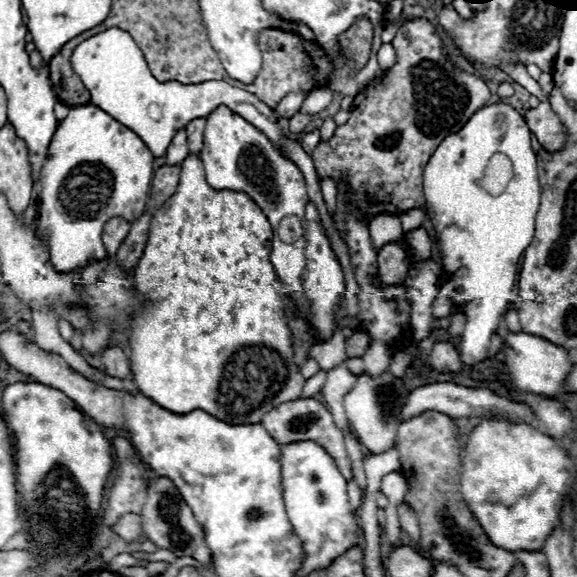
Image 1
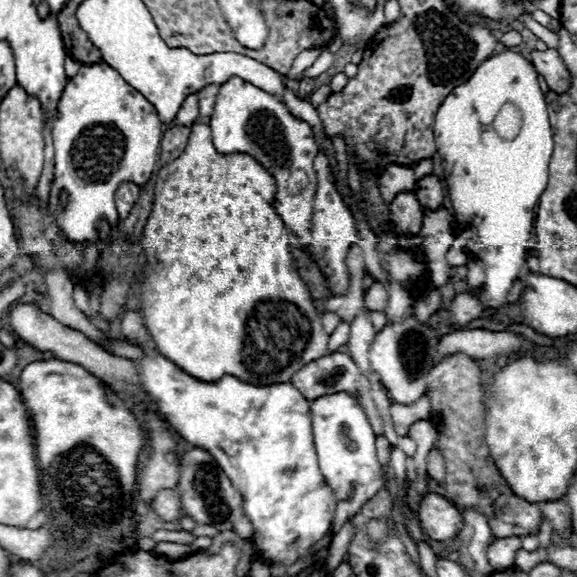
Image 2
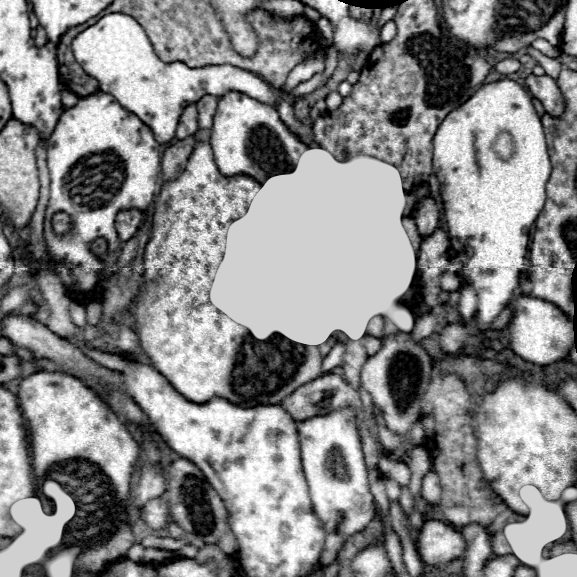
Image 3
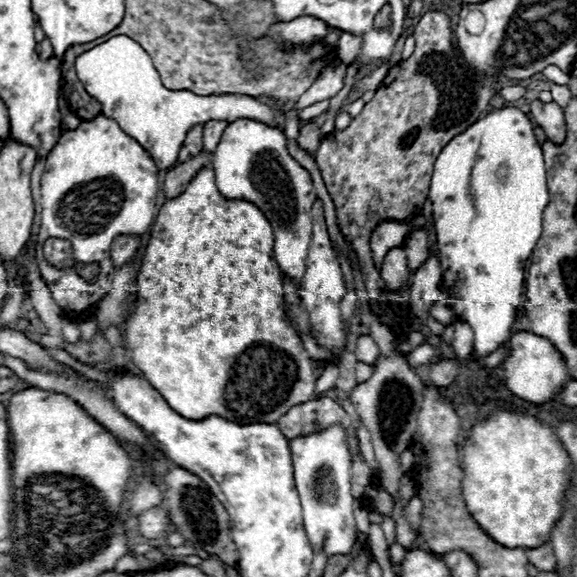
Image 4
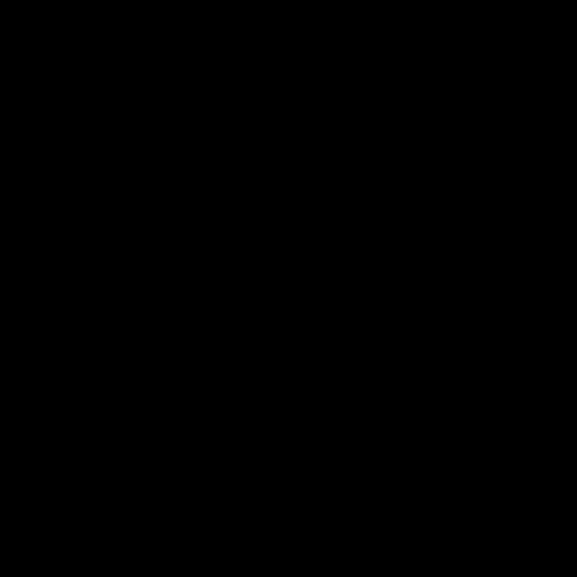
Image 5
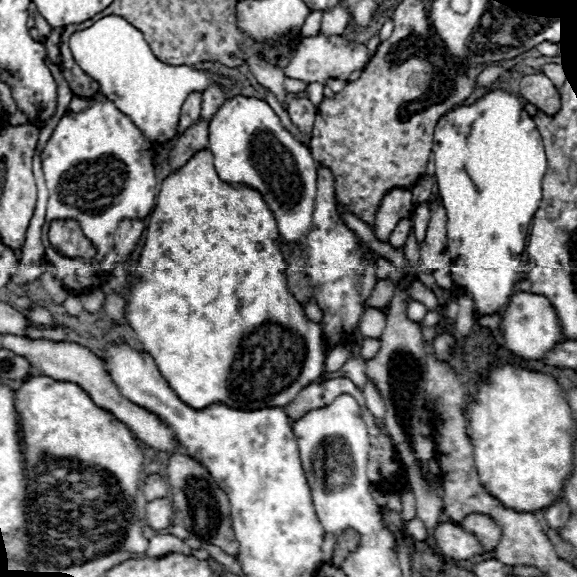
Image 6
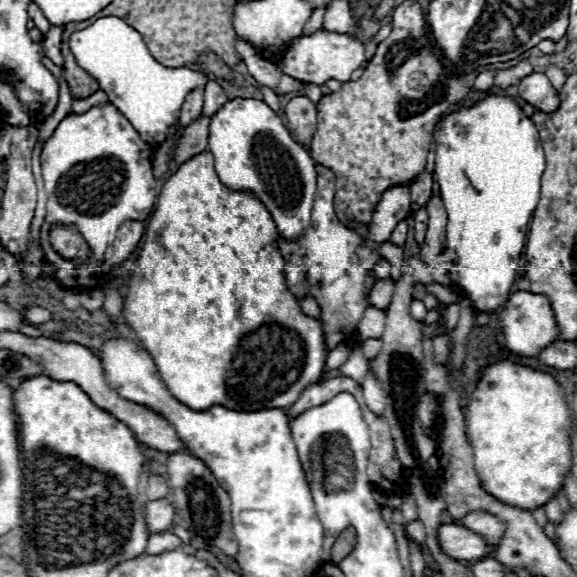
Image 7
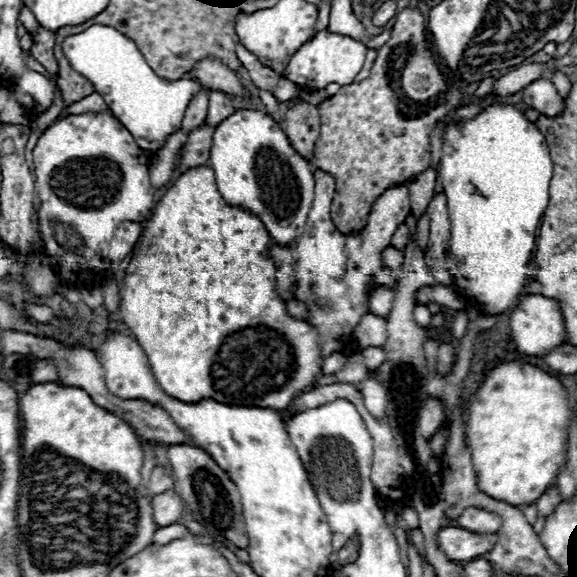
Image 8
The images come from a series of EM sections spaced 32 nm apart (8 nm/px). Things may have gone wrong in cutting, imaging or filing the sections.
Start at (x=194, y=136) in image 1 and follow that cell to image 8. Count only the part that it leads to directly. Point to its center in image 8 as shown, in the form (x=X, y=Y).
(x=220, y=107)

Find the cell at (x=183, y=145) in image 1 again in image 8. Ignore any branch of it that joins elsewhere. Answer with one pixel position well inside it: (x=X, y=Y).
(x=195, y=118)

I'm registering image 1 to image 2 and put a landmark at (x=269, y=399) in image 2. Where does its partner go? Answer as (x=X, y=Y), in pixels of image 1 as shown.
(x=238, y=439)

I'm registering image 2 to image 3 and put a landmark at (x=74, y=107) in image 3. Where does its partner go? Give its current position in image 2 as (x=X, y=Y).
(x=78, y=77)

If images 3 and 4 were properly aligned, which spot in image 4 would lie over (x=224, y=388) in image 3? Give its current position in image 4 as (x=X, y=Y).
(x=219, y=404)

